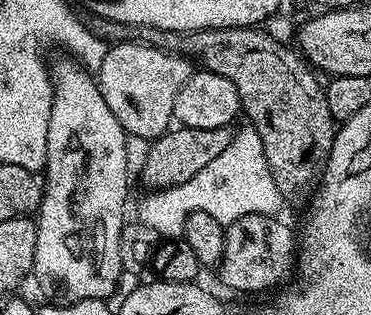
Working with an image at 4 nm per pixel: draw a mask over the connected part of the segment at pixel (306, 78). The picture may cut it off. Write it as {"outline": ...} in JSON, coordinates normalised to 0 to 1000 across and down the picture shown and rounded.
{"outline":[[[243,51],[235,76],[270,130],[286,137],[375,130],[385,143],[404,143],[453,168],[485,168],[491,181],[528,197],[550,229],[601,238],[601,251],[623,251],[623,263],[633,263],[633,289],[644,289],[650,359],[671,368],[668,394],[709,454],[709,492],[720,492],[720,530],[730,530],[730,568],[741,568],[741,594],[752,594],[760,629],[836,622],[838,603],[857,584],[865,552],[876,546],[876,511],[898,463],[903,387],[892,365],[892,340],[881,340],[876,270],[863,257],[868,248],[846,229],[833,197],[798,152],[776,156],[763,133],[744,130],[725,105],[712,105],[712,89],[704,86],[528,92],[512,105],[496,105],[394,79],[345,79],[321,73],[310,60],[256,51]]]}

